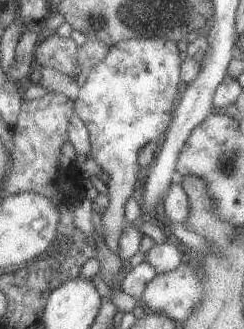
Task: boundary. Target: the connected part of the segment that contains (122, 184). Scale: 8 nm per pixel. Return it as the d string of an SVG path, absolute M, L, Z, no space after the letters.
M148 37L148 39L132 39L122 41L116 47L112 47L112 53L94 67L88 75L88 83L82 87L80 97L76 101L76 113L84 119L84 123L90 129L92 137L92 157L100 163L100 167L110 173L110 193L108 193L108 211L102 217L104 231L108 235L108 247L118 255L120 251L120 239L126 231L126 217L124 217L124 203L132 197L136 191L136 183L140 181L140 171L144 167L140 165L140 155L146 145L152 143L152 139L158 139L164 135L172 125L172 113L176 107L176 97L180 91L180 65L182 55L176 41L170 41L168 37Z

